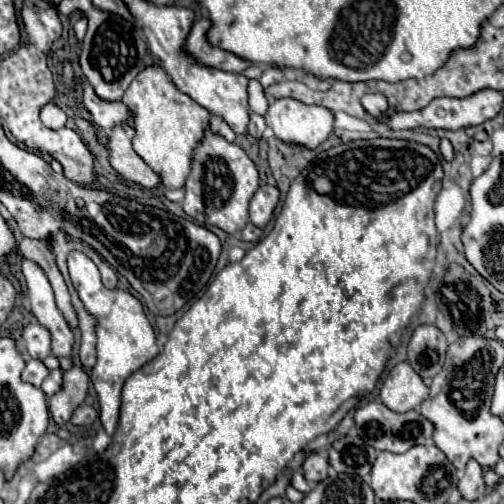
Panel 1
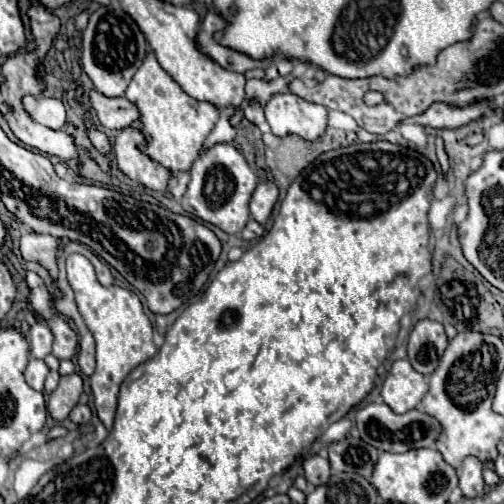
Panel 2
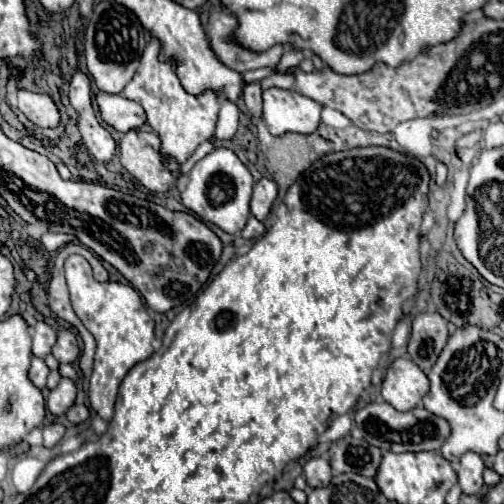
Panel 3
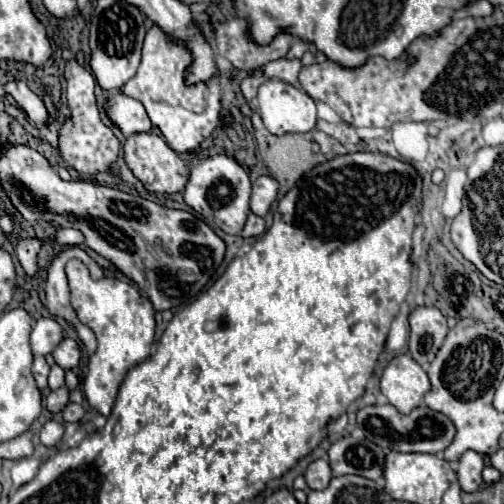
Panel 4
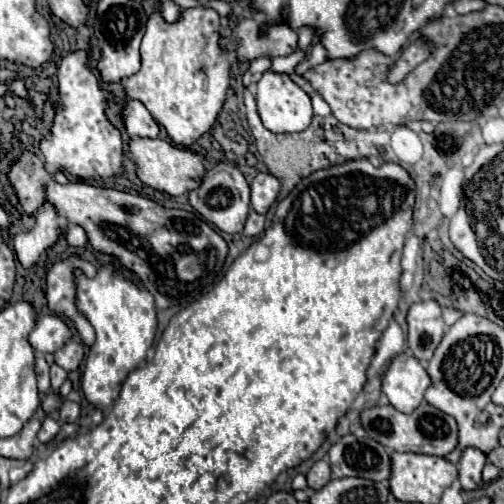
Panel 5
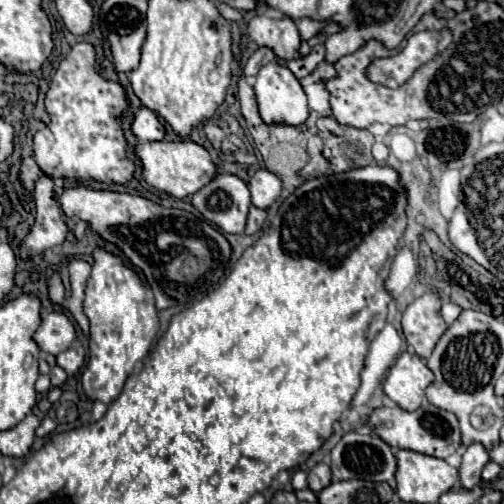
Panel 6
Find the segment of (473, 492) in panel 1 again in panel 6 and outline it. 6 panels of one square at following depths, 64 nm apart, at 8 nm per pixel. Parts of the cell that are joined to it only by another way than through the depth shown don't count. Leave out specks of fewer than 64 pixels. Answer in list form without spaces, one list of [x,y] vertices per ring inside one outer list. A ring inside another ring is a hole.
[[[470,444],[462,456],[462,466],[460,466],[460,484],[466,490],[472,490],[474,486],[482,484],[482,468],[490,460],[488,452],[484,450],[482,444]]]

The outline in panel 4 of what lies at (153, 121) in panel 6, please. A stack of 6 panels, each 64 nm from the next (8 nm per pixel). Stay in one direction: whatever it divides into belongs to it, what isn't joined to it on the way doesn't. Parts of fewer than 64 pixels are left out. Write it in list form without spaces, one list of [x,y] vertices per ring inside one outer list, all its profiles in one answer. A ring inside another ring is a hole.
[[[112,92],[106,96],[104,106],[108,118],[122,130],[124,136],[130,136],[132,132],[150,132],[150,118],[138,100],[132,100],[122,92]]]

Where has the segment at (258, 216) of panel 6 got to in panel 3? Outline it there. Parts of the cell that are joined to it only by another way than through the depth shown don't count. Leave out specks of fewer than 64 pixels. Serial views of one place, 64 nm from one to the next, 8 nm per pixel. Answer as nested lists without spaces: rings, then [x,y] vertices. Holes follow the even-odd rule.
[[[250,216],[250,218],[248,218],[248,224],[246,224],[246,226],[244,226],[244,230],[242,230],[242,238],[246,238],[246,240],[260,238],[264,232],[266,232],[264,224],[262,224],[262,222],[258,222],[254,216]]]

